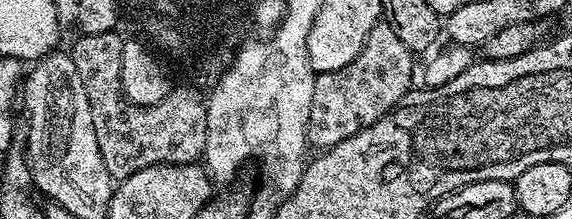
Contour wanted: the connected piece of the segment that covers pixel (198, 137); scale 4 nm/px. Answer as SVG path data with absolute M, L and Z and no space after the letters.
M116 30L107 33L95 33L94 35L76 36L77 40L73 43L71 54L75 61L75 69L79 69L79 78L83 81L83 89L87 89L87 101L91 105L91 121L95 125L95 141L99 141L99 153L103 157L103 165L107 165L107 173L113 176L114 180L120 181L131 177L131 173L139 173L139 169L147 169L151 165L159 165L160 163L195 163L198 162L205 154L205 142L207 141L207 109L205 108L206 100L203 95L196 91L198 88L193 87L177 87L174 86L167 97L163 97L163 101L159 101L150 107L140 107L134 103L128 103L125 100L125 94L121 91L121 44L122 36L117 36Z

